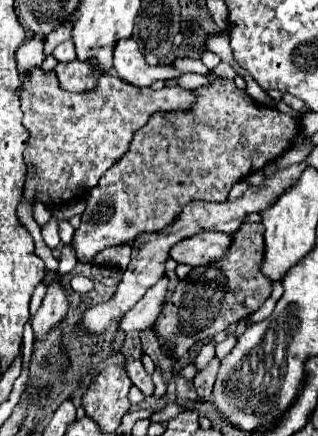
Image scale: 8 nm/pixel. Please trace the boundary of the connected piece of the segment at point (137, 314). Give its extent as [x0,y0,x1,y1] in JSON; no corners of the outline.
[119,276,169,332]

